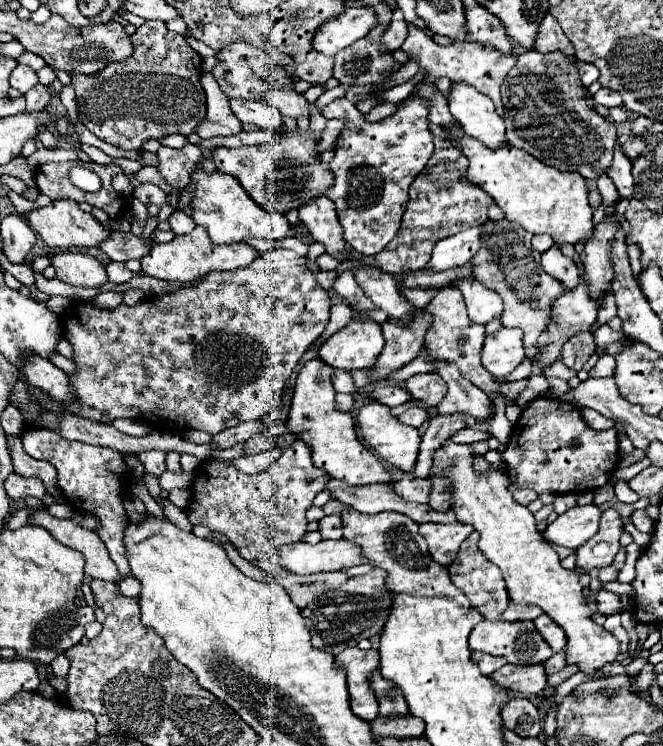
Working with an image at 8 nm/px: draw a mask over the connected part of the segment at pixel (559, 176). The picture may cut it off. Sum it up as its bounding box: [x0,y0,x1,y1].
[444,125,592,245]

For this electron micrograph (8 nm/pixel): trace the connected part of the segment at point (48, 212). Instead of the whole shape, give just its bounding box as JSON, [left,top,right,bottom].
[24,199,110,251]

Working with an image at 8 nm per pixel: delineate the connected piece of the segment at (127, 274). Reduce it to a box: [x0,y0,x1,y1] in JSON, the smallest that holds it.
[106,261,136,283]

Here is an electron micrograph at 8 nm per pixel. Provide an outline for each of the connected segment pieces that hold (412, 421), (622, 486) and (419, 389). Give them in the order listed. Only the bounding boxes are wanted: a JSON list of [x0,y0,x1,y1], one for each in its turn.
[[398,407,428,427],[614,481,640,504],[406,373,446,407]]

